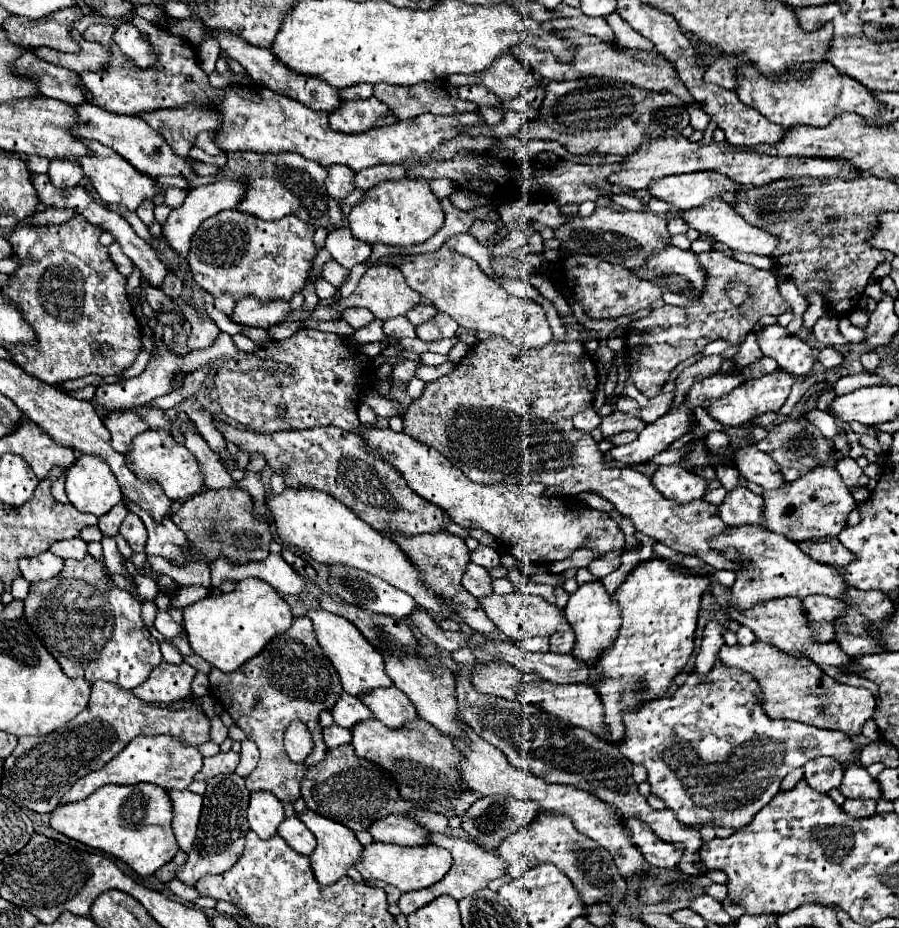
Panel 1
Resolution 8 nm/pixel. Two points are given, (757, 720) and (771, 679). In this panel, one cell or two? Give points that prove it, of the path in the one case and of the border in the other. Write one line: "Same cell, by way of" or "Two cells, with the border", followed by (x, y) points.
Two cells, with the border (721, 659), (728, 668), (748, 672), (748, 674), (751, 674), (756, 679), (759, 686), (758, 699), (764, 712), (771, 719), (790, 719), (813, 726)

